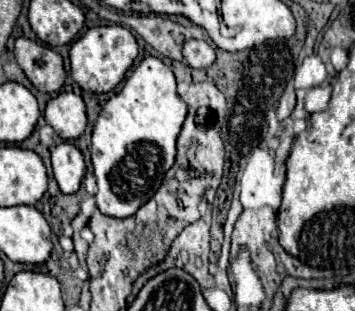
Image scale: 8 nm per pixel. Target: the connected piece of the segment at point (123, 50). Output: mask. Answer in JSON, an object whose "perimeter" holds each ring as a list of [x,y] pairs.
{"perimeter":[[[96,26],[70,46],[70,76],[86,92],[104,94],[114,90],[138,56],[138,44],[126,26]]]}

